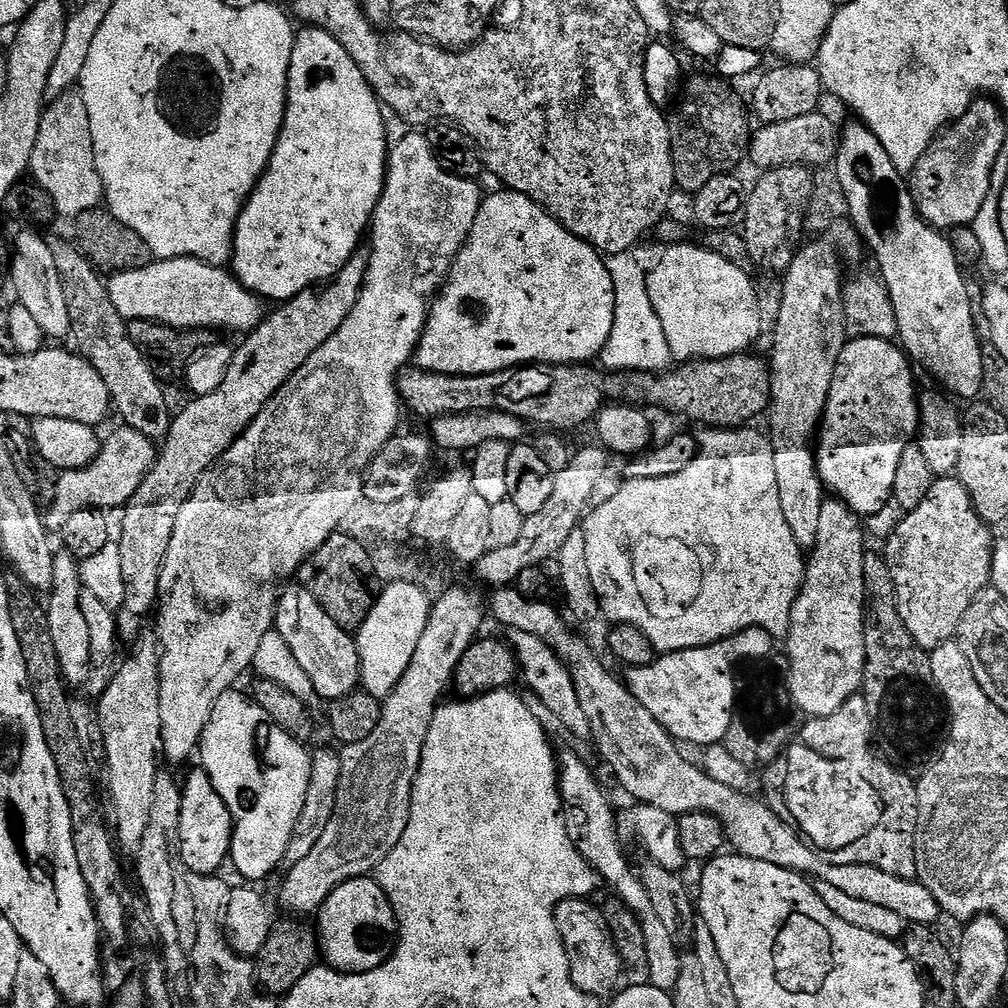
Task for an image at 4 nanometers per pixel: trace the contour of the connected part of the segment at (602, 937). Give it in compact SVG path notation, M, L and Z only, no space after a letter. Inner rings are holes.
M584 898L562 901L556 907L556 925L568 951L574 986L578 986L578 990L582 990L587 996L608 998L617 991L616 983L619 982L620 975L626 972L626 965L620 961L616 943L612 941L603 911L597 905L595 908L588 903L592 902Z

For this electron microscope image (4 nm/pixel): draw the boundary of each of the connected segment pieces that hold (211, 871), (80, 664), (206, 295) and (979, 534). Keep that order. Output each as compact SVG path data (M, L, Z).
M194 768L182 784L180 824L178 828L179 857L183 864L199 875L217 875L231 857L233 818L229 807L201 768Z
M67 550L57 551L54 562L54 586L46 600L50 622L50 635L54 638L54 650L58 650L58 662L69 685L80 684L92 672L94 657L90 646L90 626L86 626L86 614L82 614L84 583L80 580L80 561Z
M183 256L173 260L156 260L142 270L115 273L107 281L110 302L126 321L157 320L172 328L191 330L207 328L247 334L266 317L265 301L254 295L227 267L208 264Z
M955 478L933 479L932 485L930 486L930 494L926 494L926 498L922 498L921 504L916 507L913 512L904 512L902 518L904 518L904 521L893 530L892 537L888 540L888 545L882 548L882 555L884 561L890 566L890 574L894 578L894 586L896 587L898 614L902 618L906 630L910 632L910 638L914 638L917 648L931 650L955 637L956 631L958 630L958 622L962 622L962 614L966 614L966 610L970 610L970 606L976 603L978 597L983 593L980 591L982 591L984 587L986 589L989 587L992 578L993 529L974 510L970 494L966 488L962 486L962 482Z

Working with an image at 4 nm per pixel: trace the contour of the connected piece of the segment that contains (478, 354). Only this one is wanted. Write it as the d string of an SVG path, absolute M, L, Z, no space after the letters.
M499 190L493 196L485 195L480 201L478 218L474 218L474 226L466 238L448 279L444 281L438 295L433 299L428 313L428 321L416 348L415 367L425 368L438 374L451 376L481 376L491 372L501 372L507 368L518 368L521 364L583 364L595 361L600 351L610 338L610 330L614 330L614 282L610 278L610 270L605 257L591 248L585 240L579 240L574 234L567 232L549 212L539 208L530 198L520 192Z

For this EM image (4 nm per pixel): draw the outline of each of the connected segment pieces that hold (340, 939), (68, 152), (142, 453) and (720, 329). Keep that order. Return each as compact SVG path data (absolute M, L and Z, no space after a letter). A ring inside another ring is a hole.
M360 876L357 880L347 880L342 882L326 898L326 902L320 907L318 913L320 919L320 928L318 924L318 948L329 965L335 968L337 972L351 974L354 972L375 972L392 957L396 950L396 941L398 939L398 929L396 926L396 915L382 890L375 879L368 876Z
M73 90L71 92L64 92L57 100L51 101L51 103L45 107L44 117L42 118L40 129L38 130L38 142L34 142L34 154L32 155L30 165L30 176L35 183L42 186L42 190L46 190L46 194L50 194L50 198L54 198L54 206L61 217L69 216L69 218L75 218L82 215L86 210L94 210L95 208L101 207L102 201L104 200L104 183L98 174L98 166L94 162L94 138L90 134L90 113L86 111L86 102L81 98L79 91Z
M120 426L117 432L112 432L101 443L100 452L93 462L85 468L61 471L56 481L56 490L51 497L52 505L43 513L44 525L49 532L59 533L70 522L73 514L87 508L123 509L124 505L138 490L144 481L144 475L156 465L158 457L157 445L146 434L138 434L138 430L127 426Z
M688 243L671 245L665 251L668 253L657 262L656 269L648 272L650 302L654 302L666 342L670 342L673 361L721 360L747 353L751 349L748 347L760 336L760 300L751 278L740 269L739 263L722 258L707 247L695 248Z

